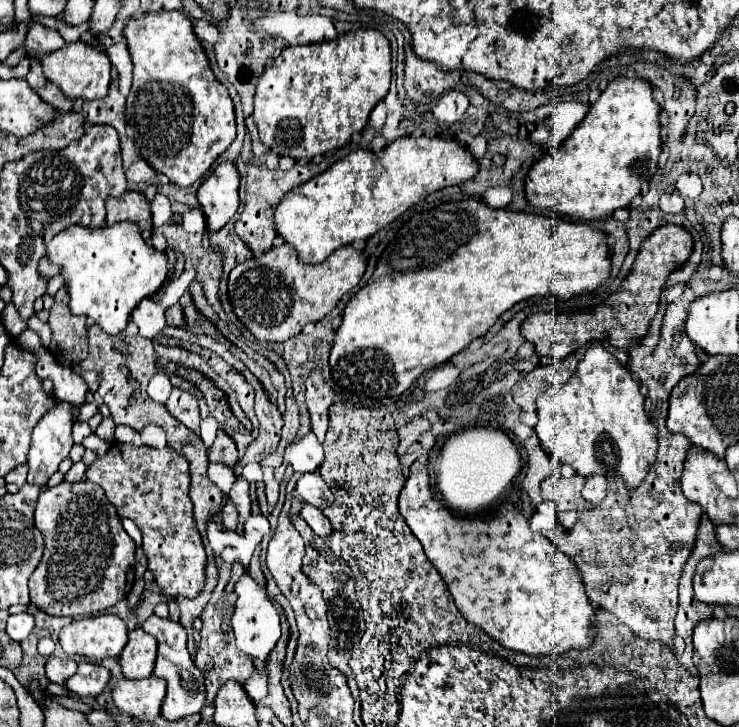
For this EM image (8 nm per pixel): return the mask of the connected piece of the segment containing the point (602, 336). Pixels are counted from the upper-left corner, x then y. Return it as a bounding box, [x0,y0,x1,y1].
[522,225,694,359]

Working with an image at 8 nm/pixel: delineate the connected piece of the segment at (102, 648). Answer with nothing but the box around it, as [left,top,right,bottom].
[60,613,126,659]

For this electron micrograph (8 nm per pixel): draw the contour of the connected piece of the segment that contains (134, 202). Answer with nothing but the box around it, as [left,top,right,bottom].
[106,191,152,239]

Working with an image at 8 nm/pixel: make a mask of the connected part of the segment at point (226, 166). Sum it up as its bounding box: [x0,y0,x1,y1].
[198,161,240,231]

